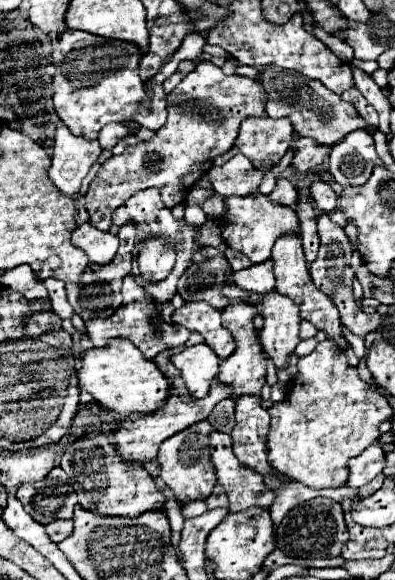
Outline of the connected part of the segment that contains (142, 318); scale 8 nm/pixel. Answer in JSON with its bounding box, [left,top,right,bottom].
[86,275,190,359]

